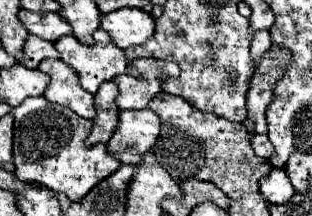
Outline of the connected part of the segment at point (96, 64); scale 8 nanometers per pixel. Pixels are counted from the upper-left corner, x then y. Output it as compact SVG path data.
M97 29L97 31L93 33L93 37L95 37L95 43L89 45L89 47L77 43L77 39L73 39L73 35L59 37L59 39L55 41L55 49L59 51L61 61L69 63L69 67L77 73L79 83L81 83L81 87L83 87L85 91L89 91L89 93L97 91L97 87L99 87L101 83L111 81L111 79L113 79L115 75L119 75L119 73L139 75L139 71L133 69L131 63L129 63L129 59L125 57L125 51L119 49L119 47L113 47L113 43L109 43L109 35L105 35L105 31Z

